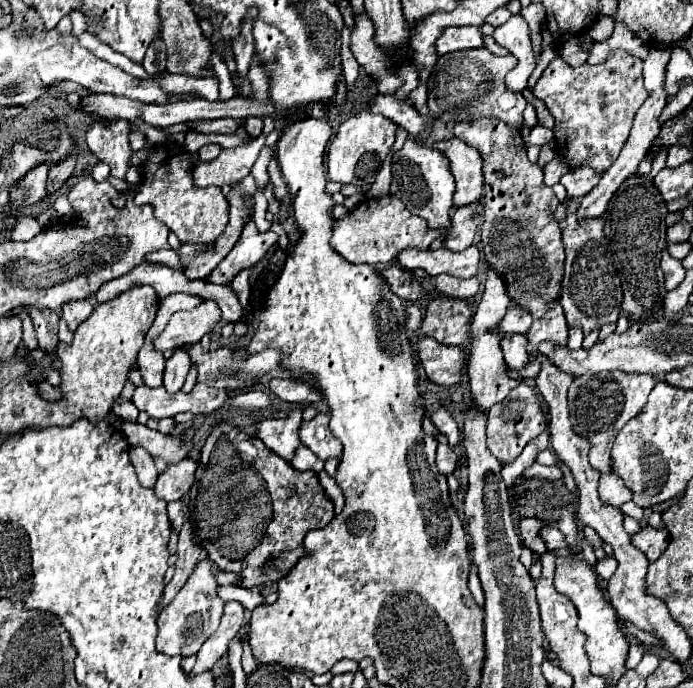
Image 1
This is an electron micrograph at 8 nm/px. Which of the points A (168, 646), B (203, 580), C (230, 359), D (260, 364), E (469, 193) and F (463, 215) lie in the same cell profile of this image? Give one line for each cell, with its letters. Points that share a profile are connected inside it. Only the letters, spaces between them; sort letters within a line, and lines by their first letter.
A B
C D
E
F

